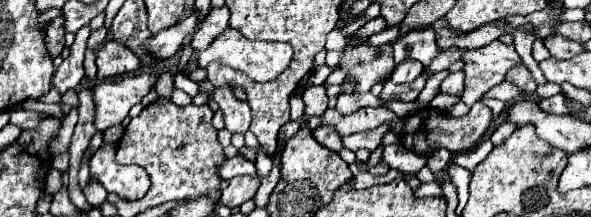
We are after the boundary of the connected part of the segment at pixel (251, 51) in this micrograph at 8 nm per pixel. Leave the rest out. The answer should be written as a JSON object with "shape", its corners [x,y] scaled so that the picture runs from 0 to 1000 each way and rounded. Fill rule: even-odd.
{"shape":[[[387,129],[350,230],[333,249],[333,304],[347,313],[357,286],[374,286],[394,323],[415,332],[431,378],[452,378],[452,369],[465,369],[482,323],[482,304],[492,286],[494,263],[496,221],[491,203],[482,194],[425,194],[408,147]]]}

